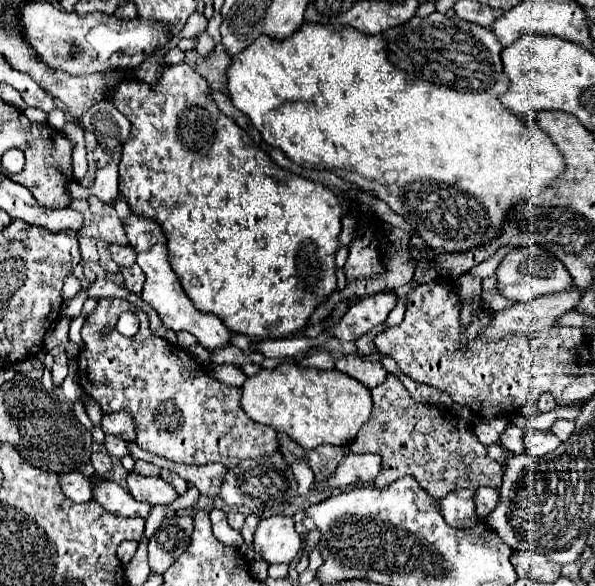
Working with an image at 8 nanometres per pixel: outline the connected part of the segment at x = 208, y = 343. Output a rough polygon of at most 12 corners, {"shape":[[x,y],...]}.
{"shape":[[130,213],[124,233],[146,275],[142,299],[174,333],[214,351],[230,331],[198,313],[168,263],[158,221]]}

